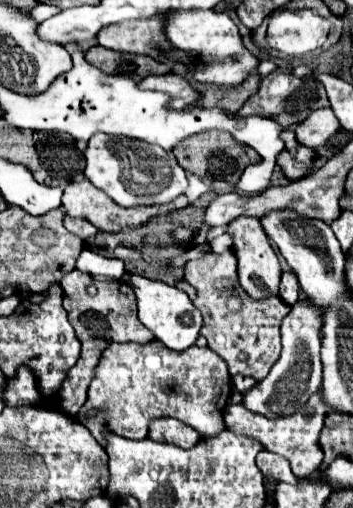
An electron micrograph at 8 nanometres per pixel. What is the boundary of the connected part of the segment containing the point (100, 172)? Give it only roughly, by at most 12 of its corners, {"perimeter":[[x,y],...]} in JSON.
{"perimeter":[[96,133],[84,175],[120,207],[162,205],[188,177],[158,145]]}

